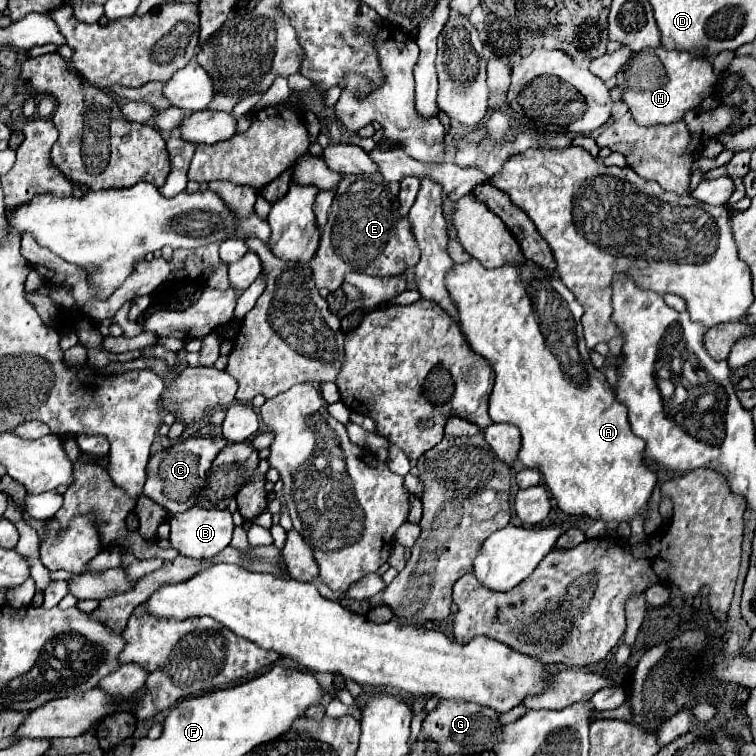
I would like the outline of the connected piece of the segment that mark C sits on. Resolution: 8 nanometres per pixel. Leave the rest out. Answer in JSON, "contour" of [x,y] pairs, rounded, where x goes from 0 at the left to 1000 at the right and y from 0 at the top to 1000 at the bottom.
{"contour":[[[250,578],[247,583],[239,583],[224,594],[200,599],[194,612],[194,636],[189,644],[189,655],[218,671],[226,681],[253,673],[258,668],[253,657],[269,644],[274,620],[279,618],[287,599],[300,589],[303,583],[298,578]]]}

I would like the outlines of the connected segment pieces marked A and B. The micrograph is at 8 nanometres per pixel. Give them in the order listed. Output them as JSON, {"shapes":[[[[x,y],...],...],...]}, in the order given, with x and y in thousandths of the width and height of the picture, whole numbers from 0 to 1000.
{"shapes":[[[[620,343],[618,348],[604,348],[604,351],[599,351],[591,358],[589,377],[591,377],[591,385],[597,390],[599,403],[604,406],[607,433],[610,433],[610,438],[612,438],[623,464],[636,470],[639,475],[644,475],[644,480],[655,491],[655,512],[652,512],[652,517],[647,522],[647,549],[649,549],[649,554],[657,557],[657,560],[676,560],[676,562],[681,562],[689,570],[689,594],[687,594],[684,607],[694,618],[716,620],[716,626],[721,631],[721,642],[726,644],[726,649],[737,660],[739,673],[745,673],[753,681],[774,679],[779,684],[790,684],[790,687],[800,687],[800,689],[808,689],[808,687],[813,687],[813,689],[835,689],[843,679],[853,684],[856,663],[858,663],[861,649],[864,649],[864,644],[869,639],[869,626],[851,615],[848,599],[853,594],[853,583],[835,573],[832,557],[829,557],[829,541],[813,528],[813,520],[811,520],[808,509],[803,507],[800,496],[795,491],[787,491],[782,478],[779,478],[779,464],[774,459],[771,433],[769,433],[771,403],[745,377],[745,372],[737,364],[726,361],[724,356],[718,356],[718,353],[713,353],[710,348],[702,348],[702,345],[694,345],[694,348],[668,348],[668,351],[655,353],[655,356],[642,356],[642,353],[634,351],[631,343]]],[[[253,673],[250,681],[225,684],[224,716],[229,726],[253,739],[279,739],[295,729],[308,705],[306,679],[298,676],[266,676]]]]}

